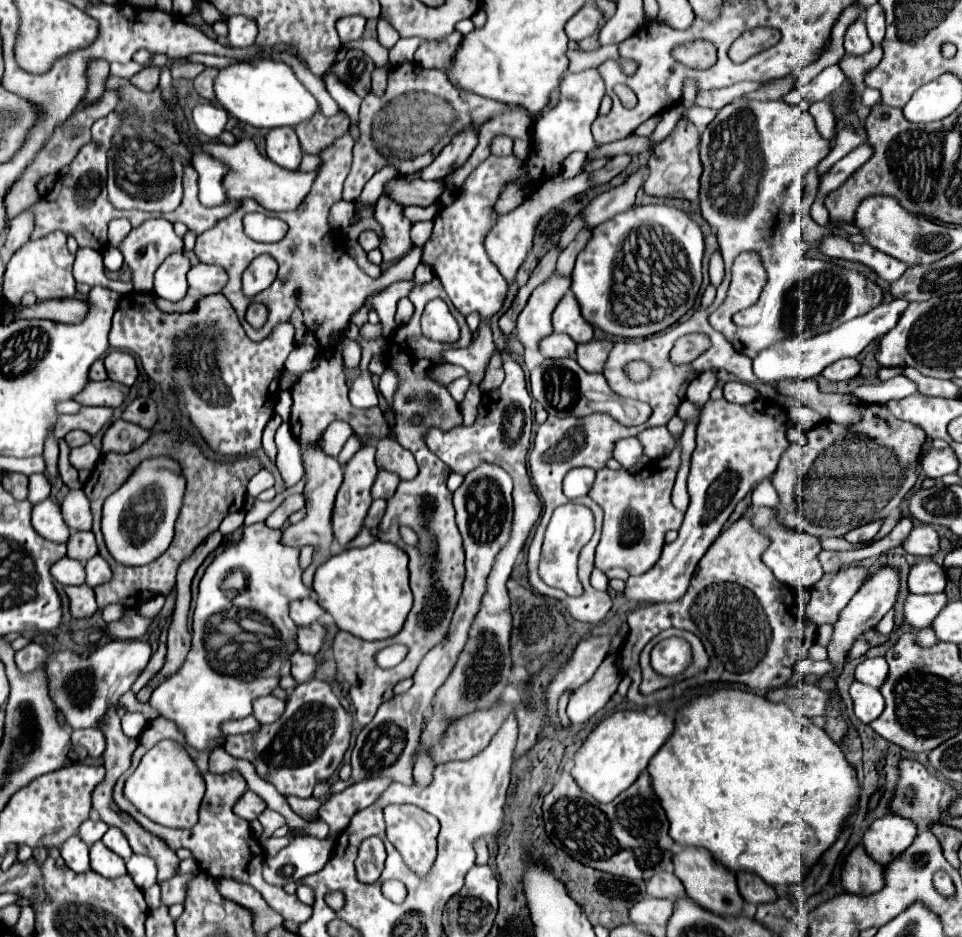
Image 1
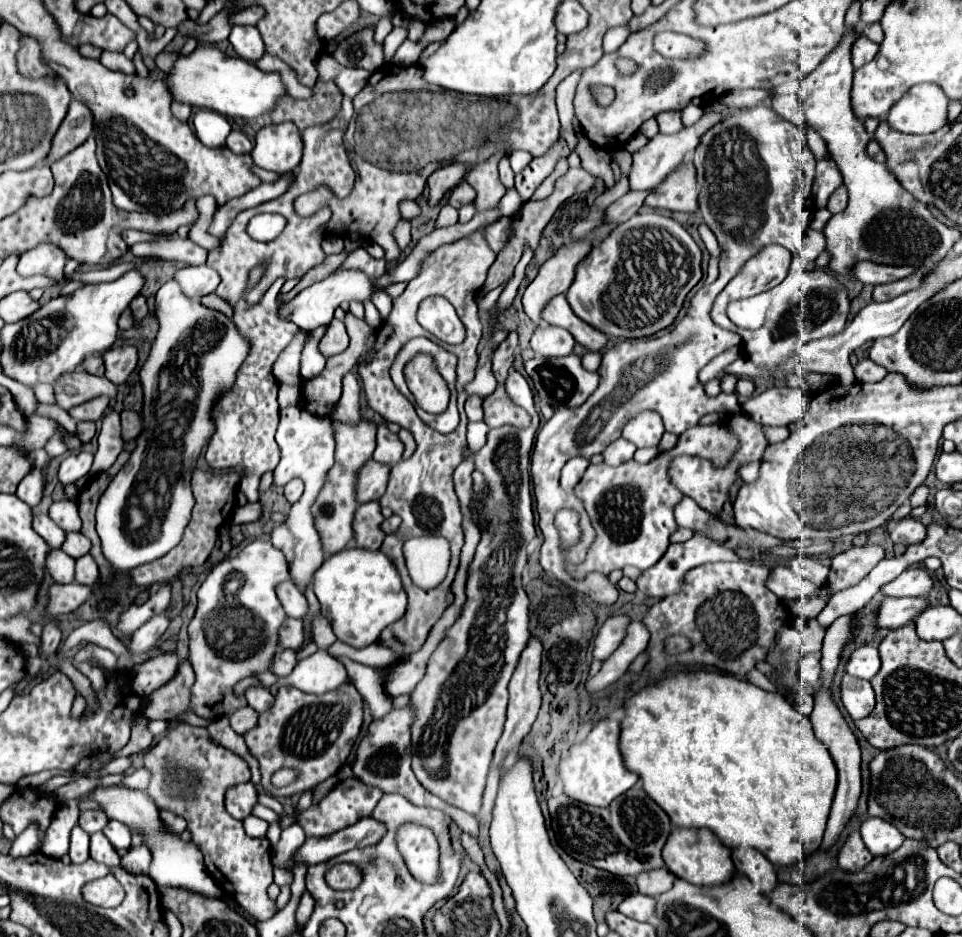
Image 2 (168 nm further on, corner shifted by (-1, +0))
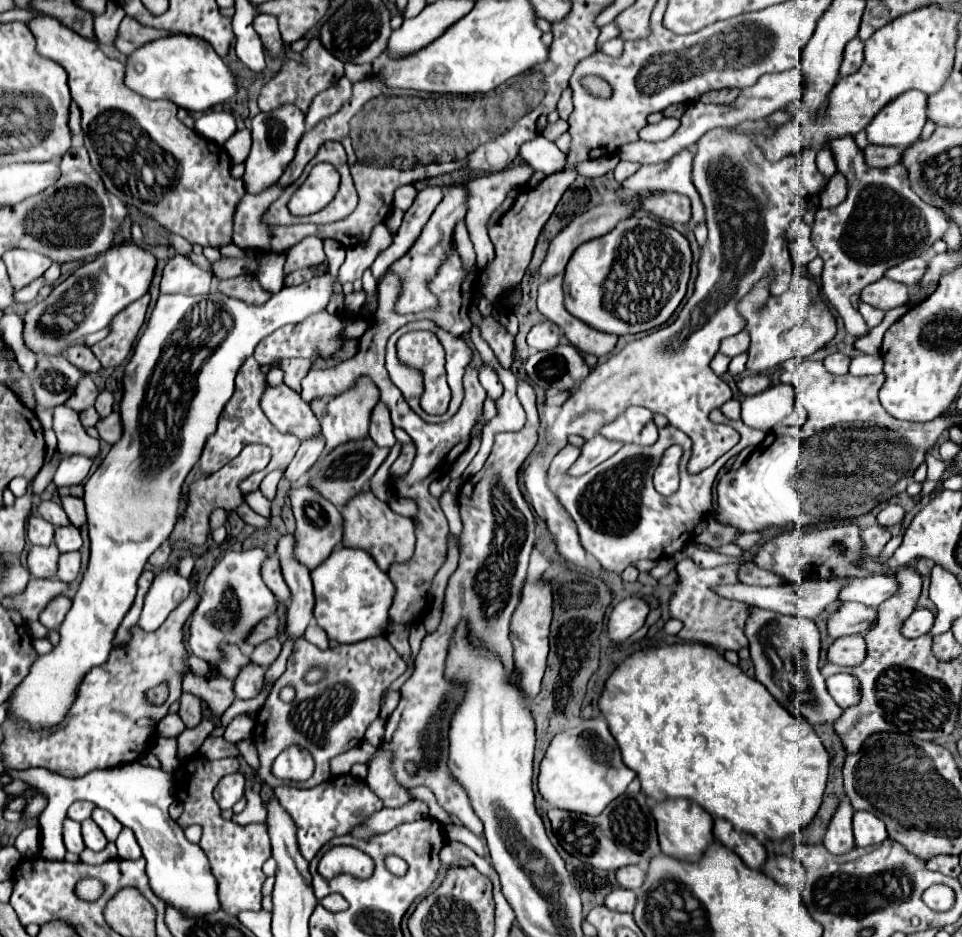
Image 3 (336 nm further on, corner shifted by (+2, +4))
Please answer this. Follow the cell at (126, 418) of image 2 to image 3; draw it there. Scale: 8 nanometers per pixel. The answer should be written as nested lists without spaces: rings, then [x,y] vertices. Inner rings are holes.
[[[112,412],[108,418],[100,420],[100,422],[96,424],[96,428],[98,428],[102,440],[106,440],[108,444],[116,444],[116,440],[120,440],[120,436],[122,436],[120,414],[118,414],[118,412]]]

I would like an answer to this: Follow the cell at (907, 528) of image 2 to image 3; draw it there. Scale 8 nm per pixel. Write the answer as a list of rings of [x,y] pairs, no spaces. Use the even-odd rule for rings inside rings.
[[[888,504],[888,506],[884,506],[884,508],[880,510],[880,514],[878,514],[878,524],[884,526],[884,528],[890,528],[890,526],[902,524],[902,522],[904,522],[904,516],[906,516],[906,512],[904,512],[902,506],[896,506],[896,504],[892,506],[892,504]]]

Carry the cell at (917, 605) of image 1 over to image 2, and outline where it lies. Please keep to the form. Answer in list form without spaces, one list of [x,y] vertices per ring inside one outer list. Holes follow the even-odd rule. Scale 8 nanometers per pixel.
[[[885,598],[879,604],[875,626],[877,628],[899,628],[899,624],[905,624],[907,620],[913,620],[923,612],[923,608],[929,606],[923,598]]]

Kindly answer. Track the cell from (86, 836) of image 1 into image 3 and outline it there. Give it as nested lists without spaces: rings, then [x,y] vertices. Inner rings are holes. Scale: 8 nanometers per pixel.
[[[78,802],[78,804],[72,804],[70,810],[68,810],[68,818],[76,820],[76,822],[84,822],[88,818],[92,818],[92,812],[94,812],[94,804],[88,804],[88,802]]]

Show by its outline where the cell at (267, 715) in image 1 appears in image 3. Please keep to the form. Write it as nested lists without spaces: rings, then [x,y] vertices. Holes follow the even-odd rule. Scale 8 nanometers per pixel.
[[[248,664],[246,668],[242,668],[238,678],[234,680],[236,698],[250,700],[250,698],[258,696],[260,690],[262,690],[262,684],[264,684],[264,672],[266,670],[256,666],[256,664]]]

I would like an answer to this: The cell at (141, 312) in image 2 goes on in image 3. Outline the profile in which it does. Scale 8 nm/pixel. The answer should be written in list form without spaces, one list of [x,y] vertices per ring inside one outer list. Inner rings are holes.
[[[144,294],[140,300],[132,302],[128,308],[116,314],[110,324],[112,326],[110,336],[92,346],[92,352],[100,360],[102,368],[116,368],[128,358],[132,350],[132,342],[136,340],[144,324],[148,302],[150,302],[150,296]]]

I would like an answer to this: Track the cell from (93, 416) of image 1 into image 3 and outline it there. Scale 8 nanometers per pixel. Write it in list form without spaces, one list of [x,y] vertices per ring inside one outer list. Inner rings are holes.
[[[84,376],[84,380],[78,382],[74,394],[68,398],[68,404],[66,406],[72,408],[72,410],[76,410],[76,412],[82,412],[82,410],[94,406],[98,394],[100,394],[100,390],[92,382],[92,378],[90,376]]]

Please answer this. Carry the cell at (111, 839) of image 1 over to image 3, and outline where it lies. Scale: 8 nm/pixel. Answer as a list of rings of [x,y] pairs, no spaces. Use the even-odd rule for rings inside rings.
[[[96,808],[94,814],[92,814],[92,820],[100,826],[100,830],[108,838],[108,842],[116,842],[118,834],[122,832],[122,824],[110,812],[104,812],[102,808]]]

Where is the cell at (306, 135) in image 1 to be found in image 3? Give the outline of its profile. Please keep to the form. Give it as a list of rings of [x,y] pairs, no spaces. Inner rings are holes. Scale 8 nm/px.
[[[312,38],[308,48],[302,52],[306,64],[296,64],[292,60],[284,60],[280,72],[264,84],[260,96],[258,96],[258,106],[262,112],[272,112],[284,104],[294,104],[296,108],[300,108],[302,112],[308,112],[310,102],[314,100],[316,94],[332,88],[332,84],[336,84],[342,76],[344,76],[344,64],[340,60],[336,60],[322,44],[318,38]]]

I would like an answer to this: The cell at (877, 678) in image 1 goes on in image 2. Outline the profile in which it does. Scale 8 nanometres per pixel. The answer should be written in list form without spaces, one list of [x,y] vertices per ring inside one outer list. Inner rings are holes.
[[[863,644],[863,646],[855,648],[851,658],[845,664],[847,674],[851,674],[855,678],[863,678],[863,680],[871,680],[875,676],[875,672],[879,672],[879,668],[881,668],[879,652],[871,644]]]

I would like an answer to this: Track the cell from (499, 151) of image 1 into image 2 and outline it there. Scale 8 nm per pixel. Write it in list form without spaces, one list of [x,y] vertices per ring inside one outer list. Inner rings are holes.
[[[507,158],[499,160],[499,180],[507,190],[513,188],[513,178],[515,178],[515,174],[513,174],[513,170],[509,166],[509,160]]]

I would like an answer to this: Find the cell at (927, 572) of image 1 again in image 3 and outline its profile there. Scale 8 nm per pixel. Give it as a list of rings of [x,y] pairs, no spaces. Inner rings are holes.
[[[870,576],[870,578],[862,578],[862,580],[852,580],[850,584],[846,584],[840,592],[840,600],[844,602],[862,602],[868,606],[880,606],[884,600],[888,600],[888,596],[892,596],[892,592],[896,592],[896,588],[900,588],[900,584],[896,584],[896,576]]]

